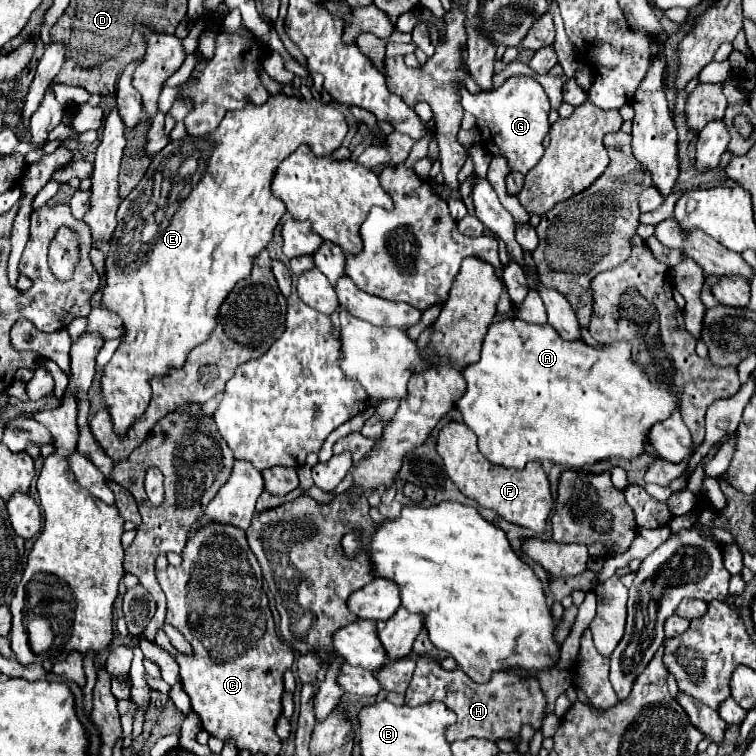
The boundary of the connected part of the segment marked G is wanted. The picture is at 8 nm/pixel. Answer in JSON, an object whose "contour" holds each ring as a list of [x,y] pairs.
{"contour":[[[512,75],[498,89],[470,95],[462,91],[462,105],[476,117],[476,127],[482,135],[482,145],[492,155],[506,155],[512,171],[526,175],[544,153],[544,137],[550,133],[550,101],[544,87],[528,75]]]}

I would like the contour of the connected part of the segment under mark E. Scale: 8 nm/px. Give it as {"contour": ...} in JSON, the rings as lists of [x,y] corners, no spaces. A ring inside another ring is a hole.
{"contour":[[[276,95],[276,97],[270,97],[264,105],[258,105],[258,107],[246,107],[246,109],[240,109],[240,111],[230,111],[222,123],[216,127],[214,135],[208,135],[208,137],[202,137],[202,139],[190,139],[186,137],[180,145],[178,141],[170,141],[160,153],[156,153],[152,157],[152,163],[148,167],[148,171],[144,173],[142,181],[130,191],[128,197],[122,199],[120,207],[118,207],[118,213],[116,213],[116,231],[110,239],[110,243],[106,243],[106,273],[104,273],[104,287],[102,287],[102,307],[120,315],[122,319],[122,327],[124,327],[124,333],[120,337],[120,347],[118,351],[114,353],[112,361],[104,367],[104,375],[102,375],[102,385],[100,385],[100,397],[110,413],[110,419],[112,419],[112,425],[114,425],[114,433],[122,439],[128,435],[130,427],[134,425],[134,421],[138,421],[144,411],[148,409],[148,403],[150,403],[150,397],[152,397],[152,387],[150,387],[150,381],[152,379],[164,379],[166,375],[170,375],[172,369],[178,369],[178,367],[184,367],[190,351],[204,343],[212,333],[214,333],[214,327],[216,327],[216,319],[218,319],[218,311],[220,311],[220,305],[226,301],[226,295],[230,295],[230,291],[238,285],[238,281],[246,279],[246,275],[250,275],[252,267],[254,267],[254,259],[256,255],[268,247],[268,243],[272,241],[272,233],[274,233],[274,227],[278,225],[280,217],[284,215],[286,207],[280,199],[276,199],[270,191],[270,181],[274,177],[274,171],[276,167],[286,159],[290,157],[300,145],[308,143],[314,151],[314,155],[332,155],[340,145],[342,145],[342,139],[346,135],[348,127],[346,127],[346,121],[342,117],[340,111],[332,109],[330,105],[326,103],[320,103],[320,101],[302,101],[302,99],[296,99],[296,97],[288,97],[288,95]]]}

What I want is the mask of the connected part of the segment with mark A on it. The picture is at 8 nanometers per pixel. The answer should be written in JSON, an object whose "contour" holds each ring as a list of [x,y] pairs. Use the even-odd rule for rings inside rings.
{"contour":[[[516,317],[490,325],[480,361],[464,367],[462,377],[466,379],[466,391],[458,399],[456,409],[462,411],[464,423],[476,433],[478,449],[490,463],[514,469],[542,459],[568,469],[582,469],[588,463],[614,455],[624,459],[636,457],[648,443],[646,435],[650,427],[668,419],[678,407],[678,397],[652,385],[632,361],[628,343],[594,349],[584,341],[562,341],[552,325],[532,325]]]}

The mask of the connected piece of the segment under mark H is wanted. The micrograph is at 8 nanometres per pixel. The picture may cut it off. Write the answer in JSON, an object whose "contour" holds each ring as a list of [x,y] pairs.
{"contour":[[[428,655],[416,659],[416,671],[404,697],[406,705],[412,707],[430,701],[442,701],[458,715],[458,721],[446,729],[448,743],[470,737],[484,737],[490,741],[512,739],[518,735],[524,723],[532,723],[532,727],[538,729],[542,725],[542,715],[546,707],[546,699],[534,675],[530,679],[522,679],[506,671],[496,671],[490,683],[474,683],[462,669],[446,671]]]}

